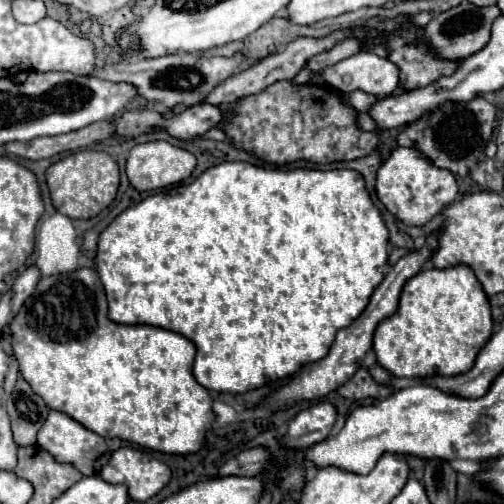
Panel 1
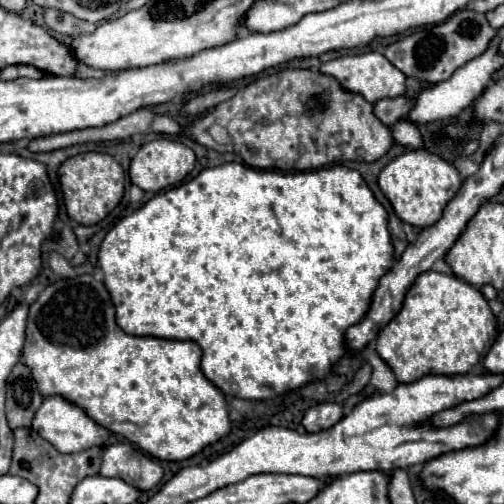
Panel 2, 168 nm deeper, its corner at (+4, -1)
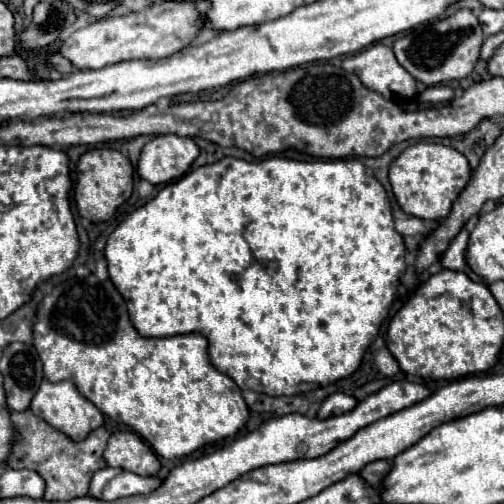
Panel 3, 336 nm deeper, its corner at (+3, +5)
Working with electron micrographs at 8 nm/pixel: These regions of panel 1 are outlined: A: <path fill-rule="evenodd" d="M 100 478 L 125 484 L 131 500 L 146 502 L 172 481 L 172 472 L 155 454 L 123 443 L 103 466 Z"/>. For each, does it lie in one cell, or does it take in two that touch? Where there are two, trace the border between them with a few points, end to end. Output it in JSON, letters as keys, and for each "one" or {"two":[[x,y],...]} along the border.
{"A":"one"}

